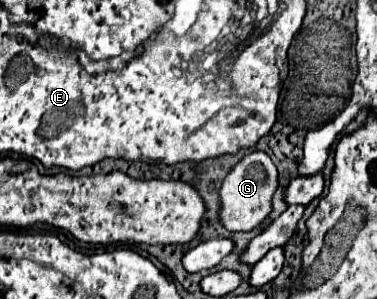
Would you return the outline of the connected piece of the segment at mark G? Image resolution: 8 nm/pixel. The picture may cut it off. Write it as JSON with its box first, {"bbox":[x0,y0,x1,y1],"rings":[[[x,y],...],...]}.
{"bbox":[218,151,278,231],"rings":[[[252,151],[240,159],[240,163],[226,175],[218,191],[220,211],[218,221],[228,231],[252,231],[270,213],[270,199],[278,187],[278,171],[272,159],[264,151]]]}

